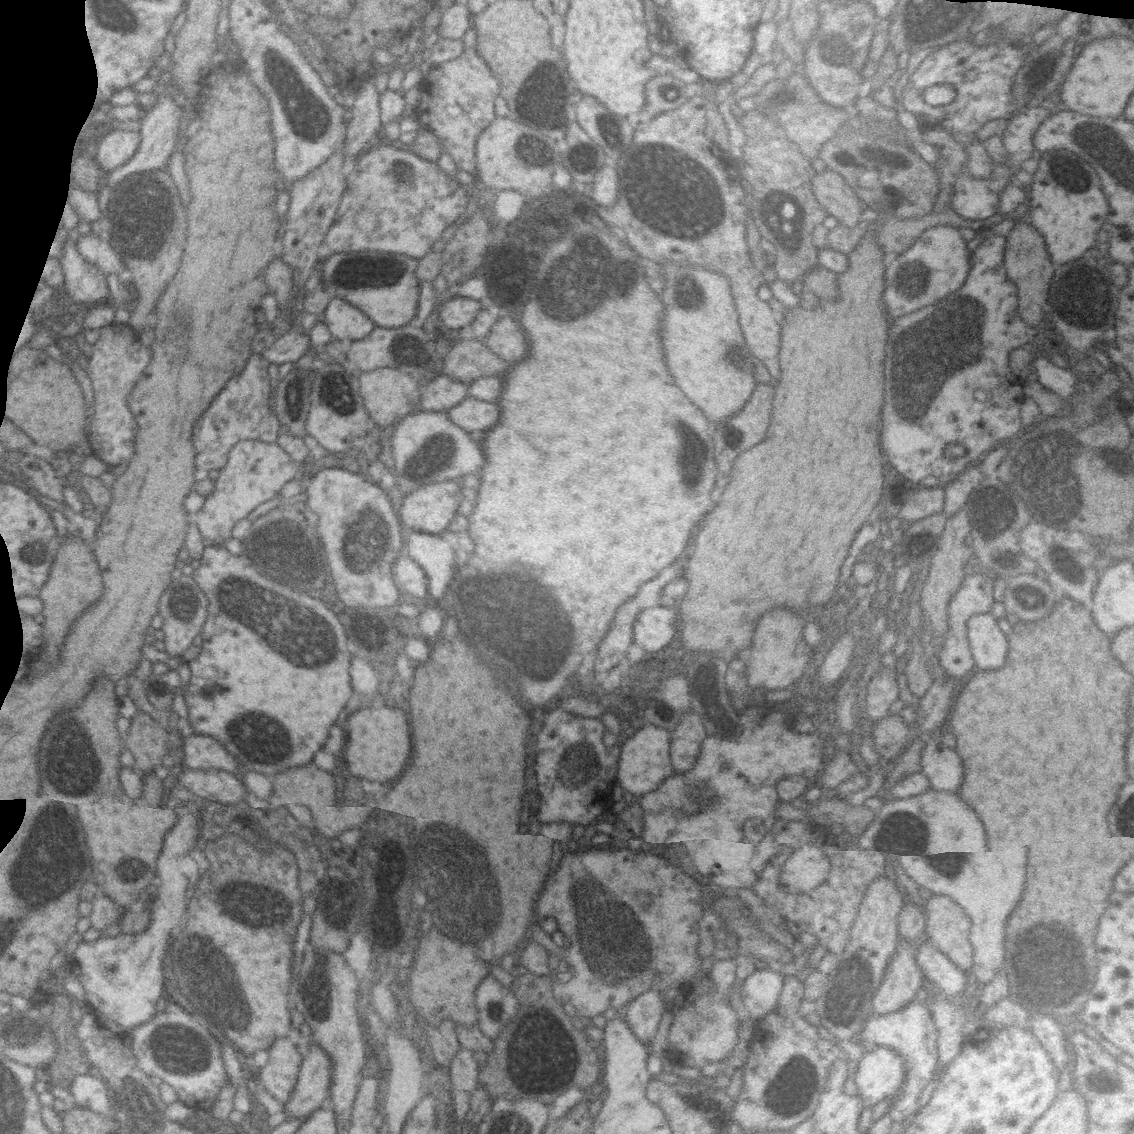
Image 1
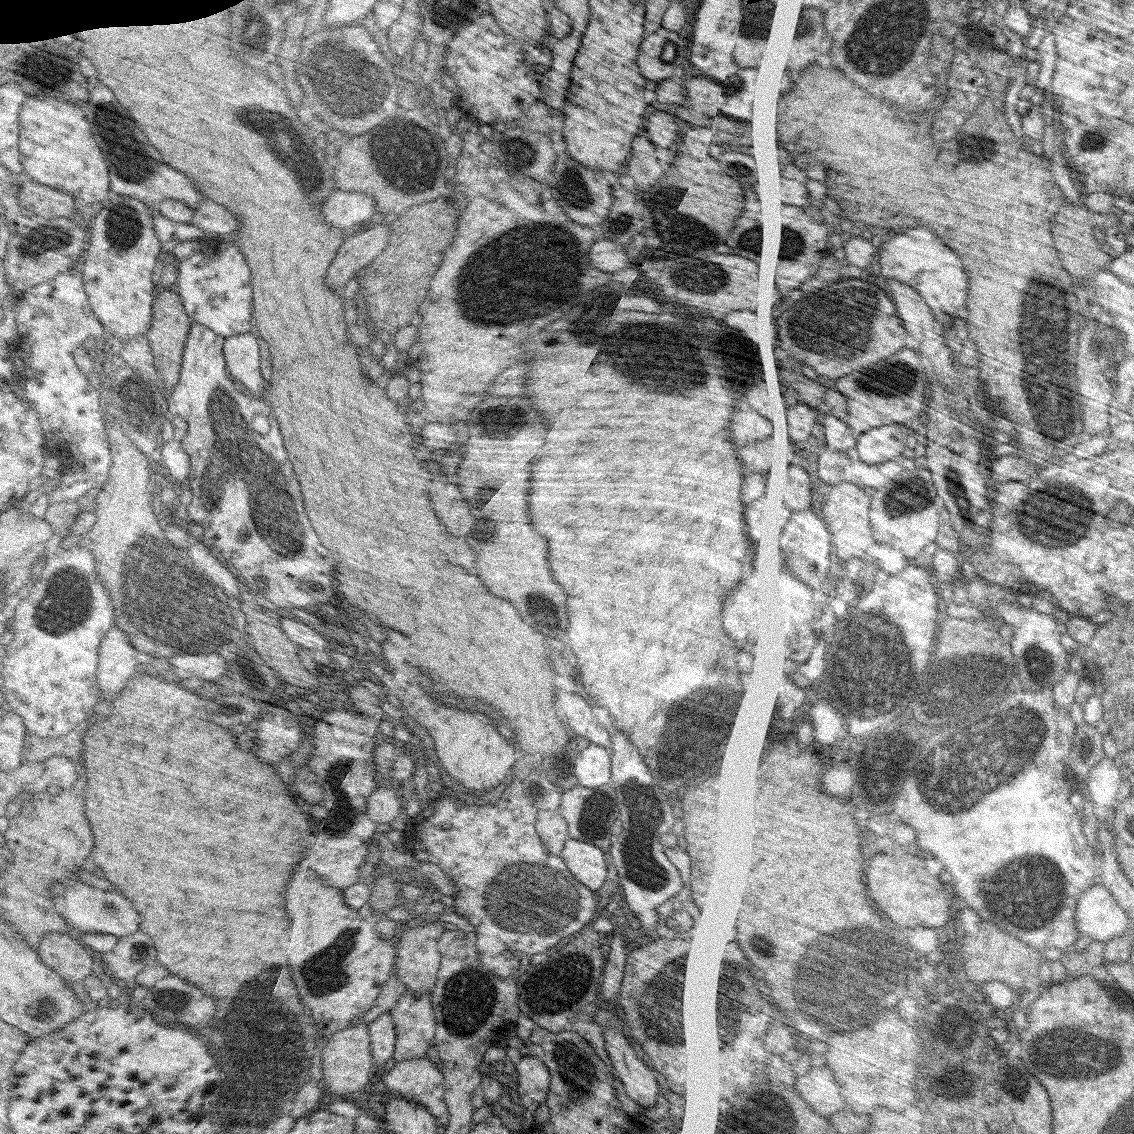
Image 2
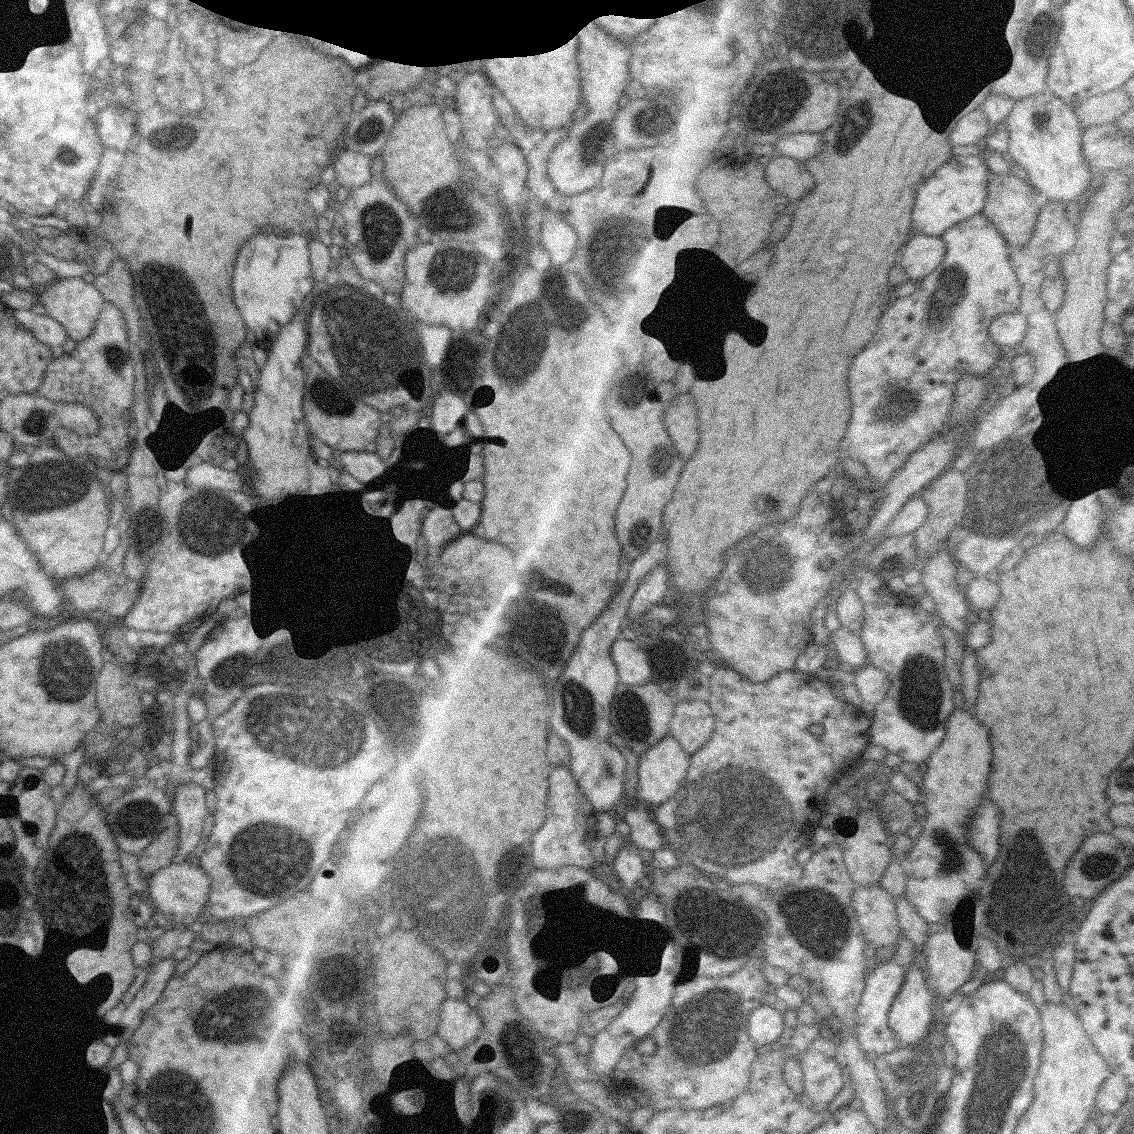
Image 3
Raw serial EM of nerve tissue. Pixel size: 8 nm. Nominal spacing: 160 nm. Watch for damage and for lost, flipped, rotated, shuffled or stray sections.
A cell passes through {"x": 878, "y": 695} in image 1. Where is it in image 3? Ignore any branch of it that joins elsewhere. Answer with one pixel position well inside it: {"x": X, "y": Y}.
{"x": 871, "y": 682}

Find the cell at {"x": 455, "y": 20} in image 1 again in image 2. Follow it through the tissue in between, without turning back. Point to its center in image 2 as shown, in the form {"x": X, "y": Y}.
{"x": 789, "y": 192}

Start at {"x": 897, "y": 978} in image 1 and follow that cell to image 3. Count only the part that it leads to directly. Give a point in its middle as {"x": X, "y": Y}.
{"x": 876, "y": 909}

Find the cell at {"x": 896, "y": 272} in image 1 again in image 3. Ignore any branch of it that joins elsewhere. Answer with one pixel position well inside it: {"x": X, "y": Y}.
{"x": 922, "y": 256}

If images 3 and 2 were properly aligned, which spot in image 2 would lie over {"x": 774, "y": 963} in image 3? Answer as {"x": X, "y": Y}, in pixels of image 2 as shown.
{"x": 517, "y": 1022}

